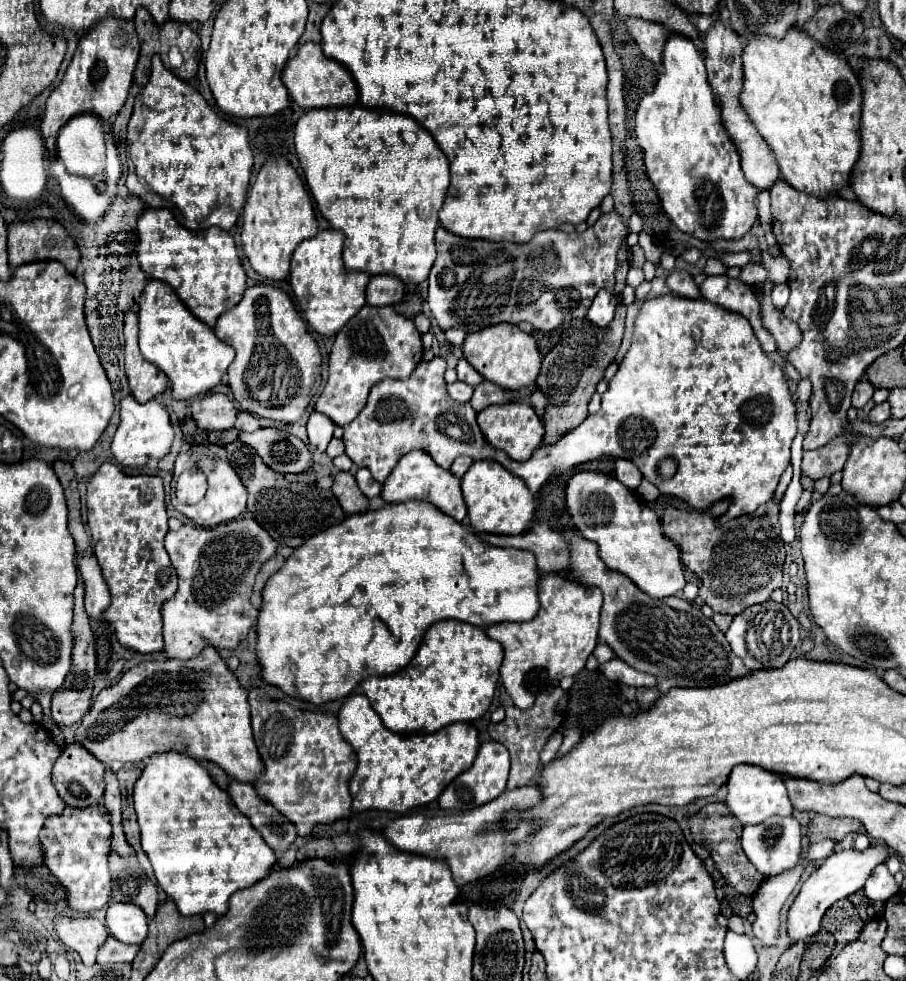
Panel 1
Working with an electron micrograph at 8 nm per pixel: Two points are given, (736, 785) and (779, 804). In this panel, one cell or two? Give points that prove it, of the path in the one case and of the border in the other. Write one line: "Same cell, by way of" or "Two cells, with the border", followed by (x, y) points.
Same cell, by way of (776, 799)

